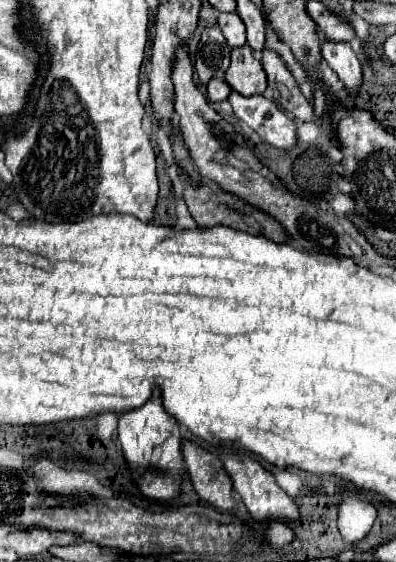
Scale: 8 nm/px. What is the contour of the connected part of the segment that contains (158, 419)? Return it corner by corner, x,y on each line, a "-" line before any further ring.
157,387
145,405
119,415
119,441
123,445
123,455
135,473
135,481
145,497
155,501
179,497
181,485
187,481
181,455
181,433
173,415
165,411

